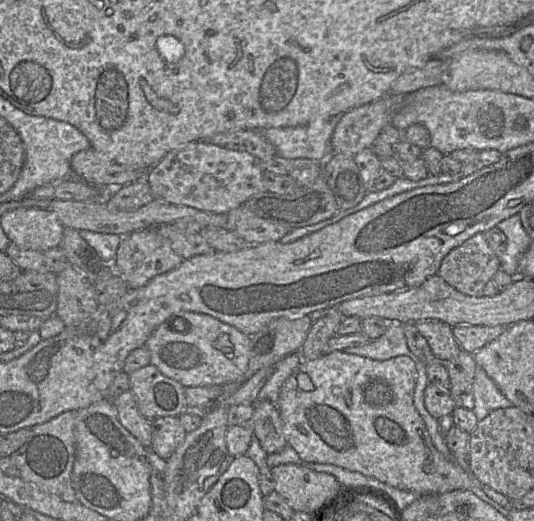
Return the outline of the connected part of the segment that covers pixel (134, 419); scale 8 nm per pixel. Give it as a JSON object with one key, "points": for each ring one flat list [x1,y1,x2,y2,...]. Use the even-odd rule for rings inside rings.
{"points":[[128,390,112,400,118,420,141,444,150,448,152,443,152,421,143,417,137,408,135,396]]}

